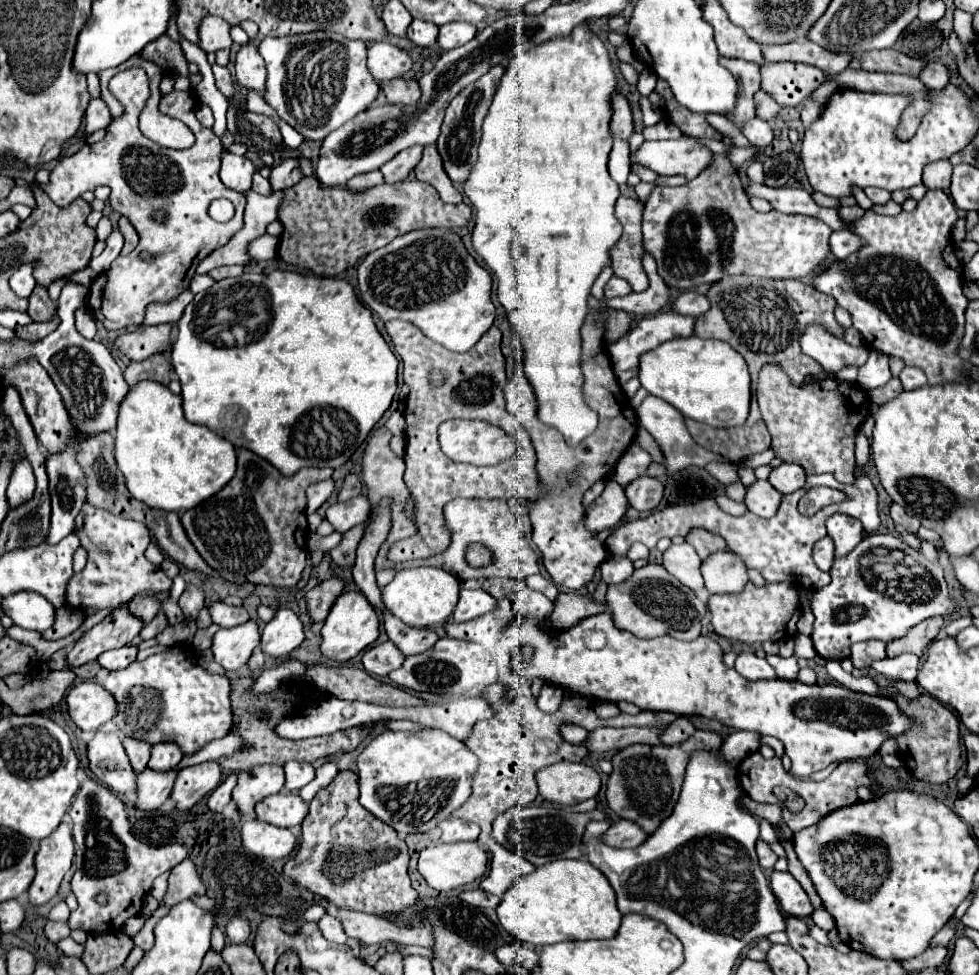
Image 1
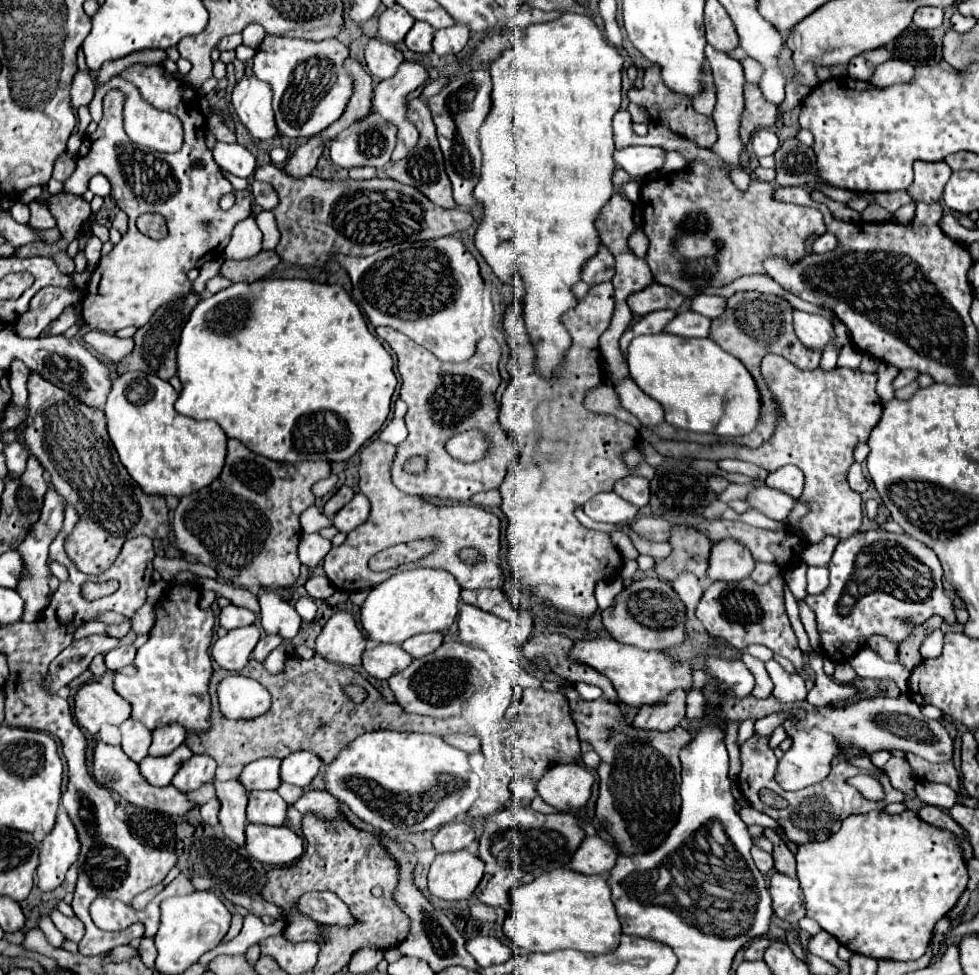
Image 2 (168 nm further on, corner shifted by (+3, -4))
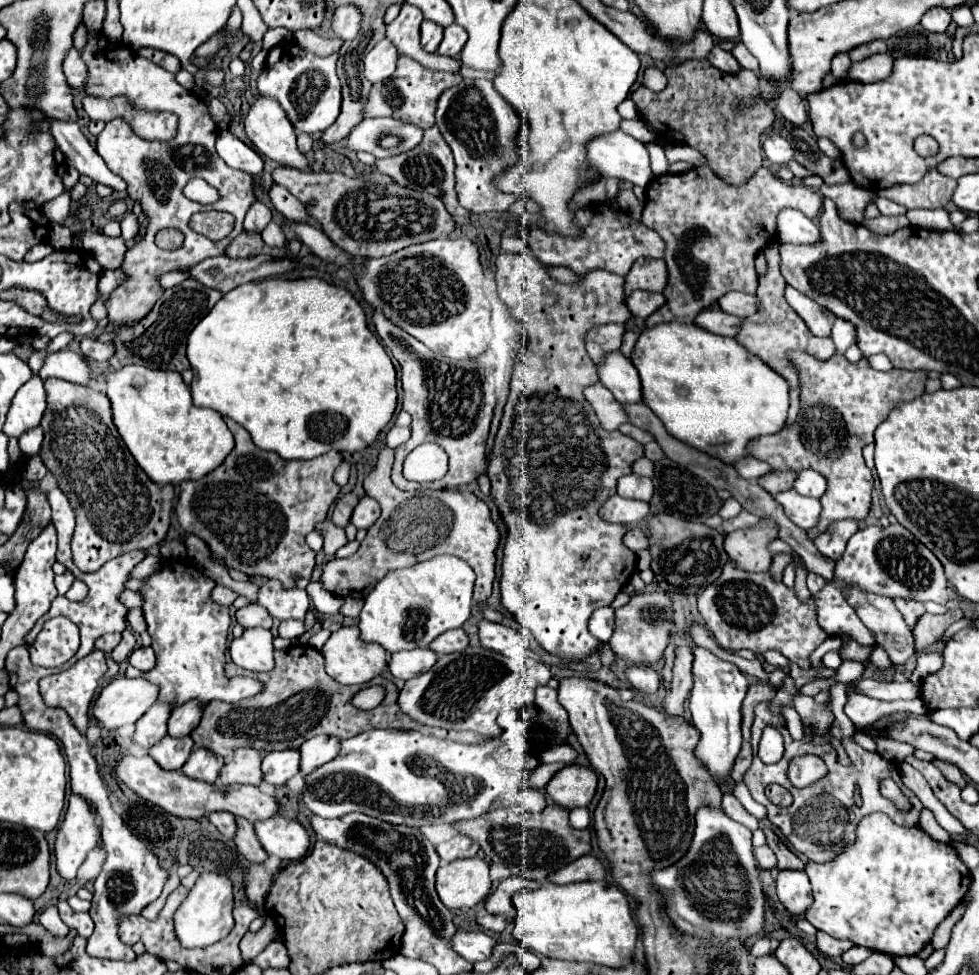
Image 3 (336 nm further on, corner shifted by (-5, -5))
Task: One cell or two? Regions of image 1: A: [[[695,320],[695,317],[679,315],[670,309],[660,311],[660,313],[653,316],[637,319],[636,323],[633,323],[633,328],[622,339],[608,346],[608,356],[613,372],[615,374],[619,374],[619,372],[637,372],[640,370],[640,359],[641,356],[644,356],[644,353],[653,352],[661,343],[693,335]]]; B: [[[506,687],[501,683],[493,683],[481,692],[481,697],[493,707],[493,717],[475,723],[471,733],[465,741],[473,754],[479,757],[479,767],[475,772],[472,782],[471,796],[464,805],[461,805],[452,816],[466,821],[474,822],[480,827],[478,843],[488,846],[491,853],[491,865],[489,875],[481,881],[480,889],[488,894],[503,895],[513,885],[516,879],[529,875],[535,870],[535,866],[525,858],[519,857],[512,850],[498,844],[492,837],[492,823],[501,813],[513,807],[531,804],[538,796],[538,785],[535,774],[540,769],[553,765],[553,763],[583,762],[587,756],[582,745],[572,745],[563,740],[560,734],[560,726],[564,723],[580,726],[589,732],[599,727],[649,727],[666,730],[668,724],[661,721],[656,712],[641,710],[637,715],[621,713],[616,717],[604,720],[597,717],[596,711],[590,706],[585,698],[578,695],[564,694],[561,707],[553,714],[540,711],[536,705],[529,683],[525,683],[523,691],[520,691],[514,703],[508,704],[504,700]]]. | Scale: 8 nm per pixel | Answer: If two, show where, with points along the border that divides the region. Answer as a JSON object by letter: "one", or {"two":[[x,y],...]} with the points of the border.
{"A":"one","B":"one"}

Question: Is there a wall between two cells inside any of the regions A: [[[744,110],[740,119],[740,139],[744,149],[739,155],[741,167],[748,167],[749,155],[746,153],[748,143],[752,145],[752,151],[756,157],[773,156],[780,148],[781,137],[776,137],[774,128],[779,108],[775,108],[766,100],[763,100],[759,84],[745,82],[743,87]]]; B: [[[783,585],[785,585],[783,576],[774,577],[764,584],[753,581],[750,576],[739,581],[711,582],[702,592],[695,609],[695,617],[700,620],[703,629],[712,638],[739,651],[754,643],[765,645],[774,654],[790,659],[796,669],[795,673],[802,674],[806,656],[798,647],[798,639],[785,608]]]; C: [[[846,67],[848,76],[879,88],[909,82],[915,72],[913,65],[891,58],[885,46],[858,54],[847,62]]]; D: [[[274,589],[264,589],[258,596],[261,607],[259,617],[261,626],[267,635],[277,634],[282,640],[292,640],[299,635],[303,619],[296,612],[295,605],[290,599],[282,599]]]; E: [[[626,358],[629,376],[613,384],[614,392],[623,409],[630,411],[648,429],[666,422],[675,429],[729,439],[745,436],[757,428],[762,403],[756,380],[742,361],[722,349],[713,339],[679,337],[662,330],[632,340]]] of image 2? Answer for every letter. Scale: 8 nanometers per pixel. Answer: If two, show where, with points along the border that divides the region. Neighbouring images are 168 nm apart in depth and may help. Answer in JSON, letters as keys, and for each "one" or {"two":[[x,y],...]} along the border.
{"A":{"two":[[771,129],[763,127],[756,130],[750,136],[749,142]]},"B":"one","C":{"two":[[891,58],[884,60],[874,69],[869,81]]},"D":"one","E":{"two":[[628,376],[661,406],[665,421]]}}

